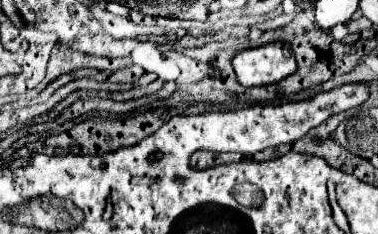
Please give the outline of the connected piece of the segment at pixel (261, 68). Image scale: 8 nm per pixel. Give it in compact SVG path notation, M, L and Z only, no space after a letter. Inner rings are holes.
M269 43L257 49L241 51L233 59L233 67L237 73L237 81L243 87L279 83L283 77L297 71L295 57L287 57L281 43Z

